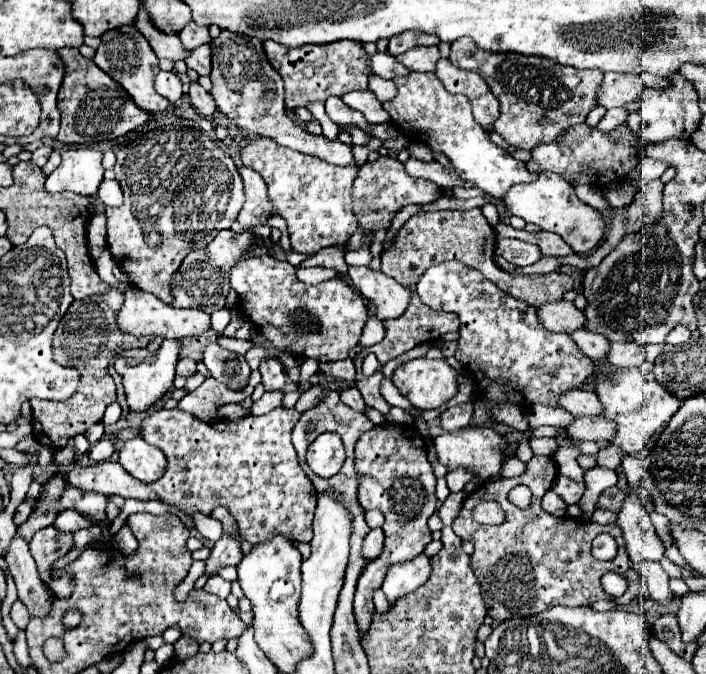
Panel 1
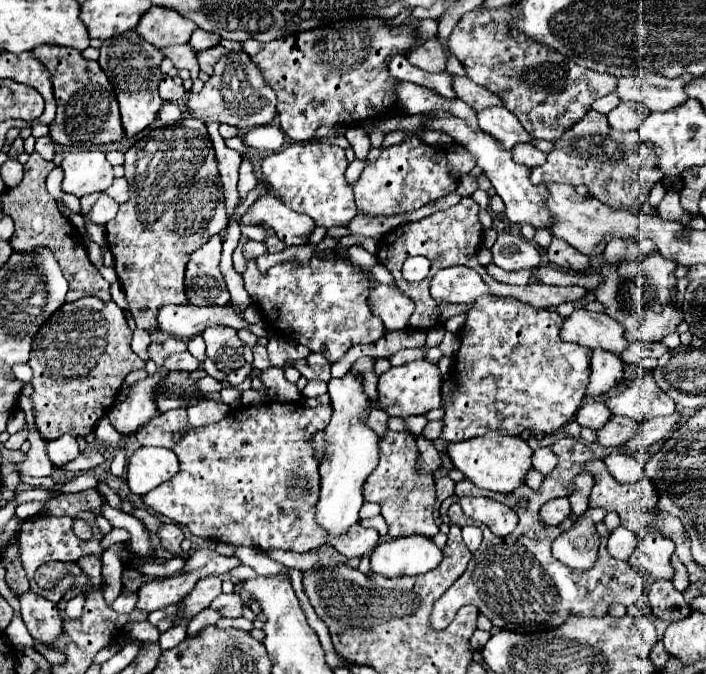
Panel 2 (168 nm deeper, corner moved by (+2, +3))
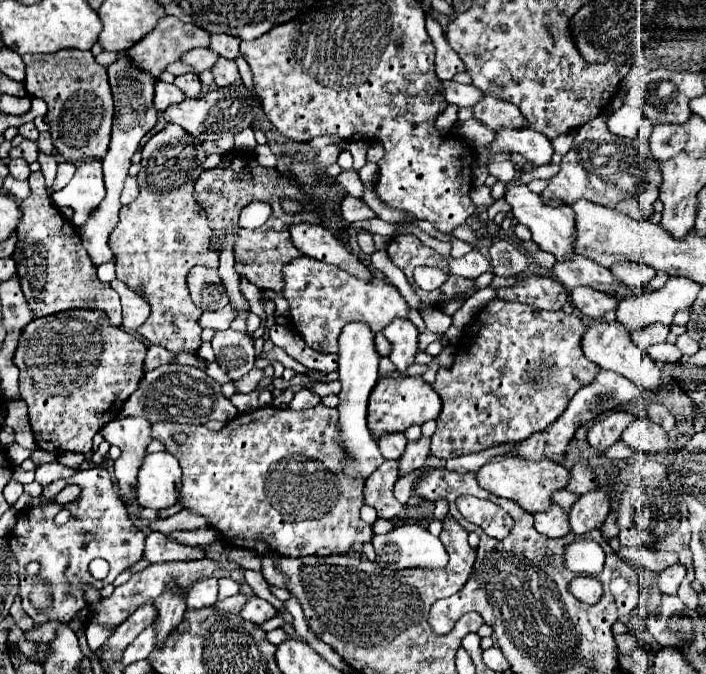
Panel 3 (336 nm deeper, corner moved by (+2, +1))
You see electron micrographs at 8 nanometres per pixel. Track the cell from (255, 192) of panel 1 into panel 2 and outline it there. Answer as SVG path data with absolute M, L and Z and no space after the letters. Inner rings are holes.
M271 194L259 196L247 212L241 216L243 224L269 226L285 244L305 244L313 226L313 220L305 214L293 212L279 198Z

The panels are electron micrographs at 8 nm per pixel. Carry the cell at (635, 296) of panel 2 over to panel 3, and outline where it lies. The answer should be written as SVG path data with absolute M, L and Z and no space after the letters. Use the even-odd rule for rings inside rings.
M655 326L655 328L645 328L645 330L639 330L639 332L633 332L633 342L641 348L641 350L647 350L649 346L657 344L657 342L665 342L669 334L669 328L665 326Z

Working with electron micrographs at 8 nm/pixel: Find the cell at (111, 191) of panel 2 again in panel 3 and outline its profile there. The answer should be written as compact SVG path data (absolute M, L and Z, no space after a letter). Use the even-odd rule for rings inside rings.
M127 176L125 180L125 188L123 188L123 194L121 194L121 202L123 204L131 204L139 194L139 184L137 184L137 178L133 176Z

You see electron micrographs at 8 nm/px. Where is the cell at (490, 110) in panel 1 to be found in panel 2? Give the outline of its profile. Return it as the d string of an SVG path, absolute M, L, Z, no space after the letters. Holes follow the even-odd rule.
M503 106L483 108L481 112L477 112L477 120L479 120L479 128L483 132L491 134L493 138L497 138L505 148L513 148L519 142L531 142L533 140L523 130L519 120L513 114L509 114L507 108L503 108Z

